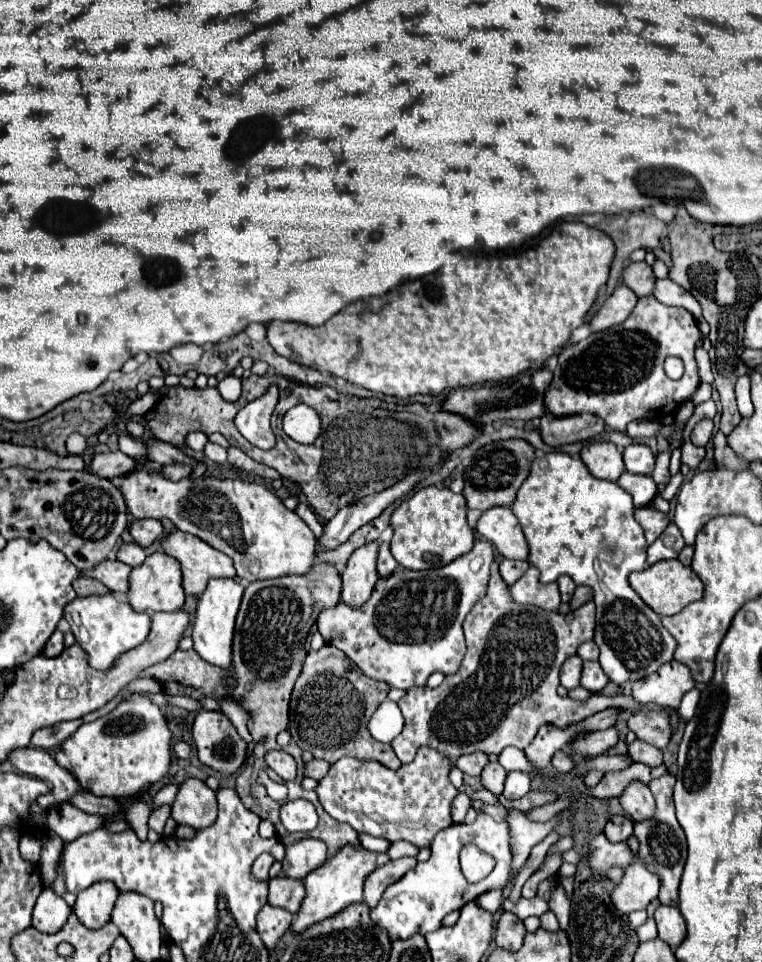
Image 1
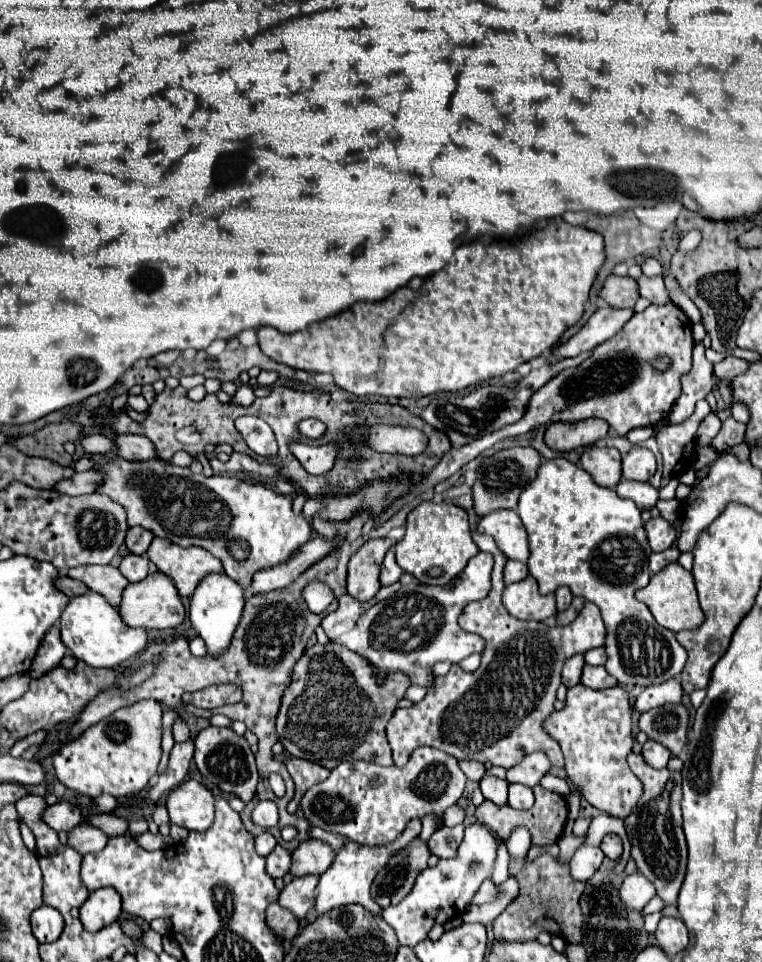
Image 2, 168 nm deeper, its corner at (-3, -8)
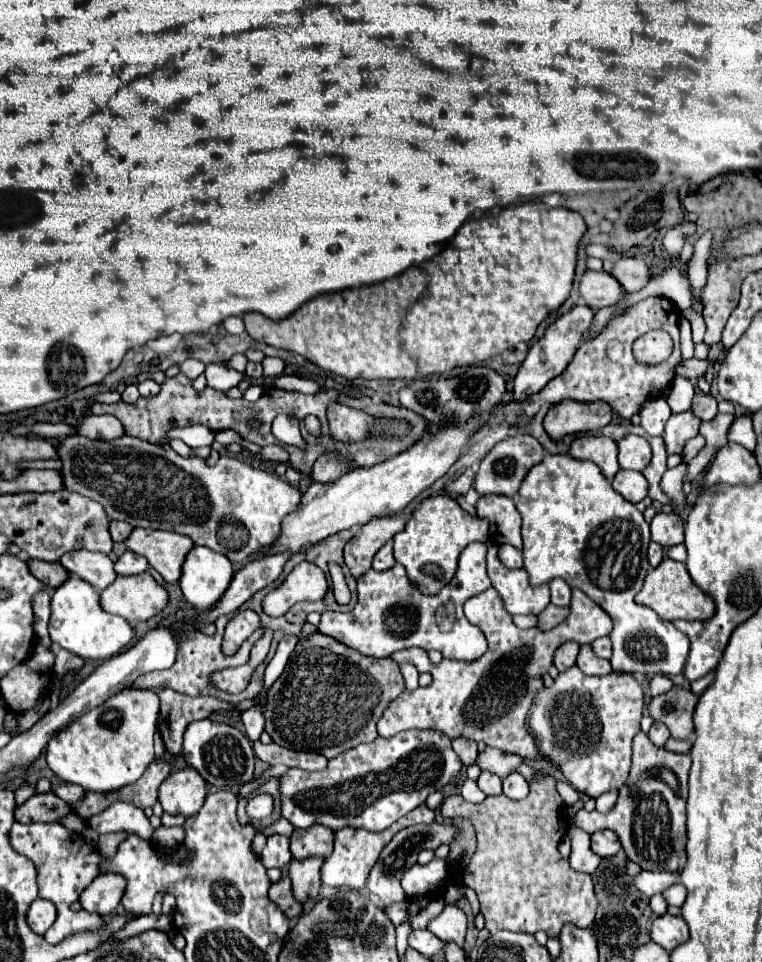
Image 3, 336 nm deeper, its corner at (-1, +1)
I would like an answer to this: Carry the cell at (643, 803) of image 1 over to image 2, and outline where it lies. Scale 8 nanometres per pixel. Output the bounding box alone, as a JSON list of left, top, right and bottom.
[544,684,644,820]

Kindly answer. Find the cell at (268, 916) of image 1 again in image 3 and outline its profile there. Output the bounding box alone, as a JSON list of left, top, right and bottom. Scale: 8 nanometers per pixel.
[268,877,302,919]

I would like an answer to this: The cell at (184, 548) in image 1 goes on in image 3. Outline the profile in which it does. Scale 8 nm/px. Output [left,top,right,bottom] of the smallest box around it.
[124,529,194,583]

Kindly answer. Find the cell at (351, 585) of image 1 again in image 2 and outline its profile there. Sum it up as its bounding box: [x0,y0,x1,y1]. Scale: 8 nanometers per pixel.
[348,540,392,602]

